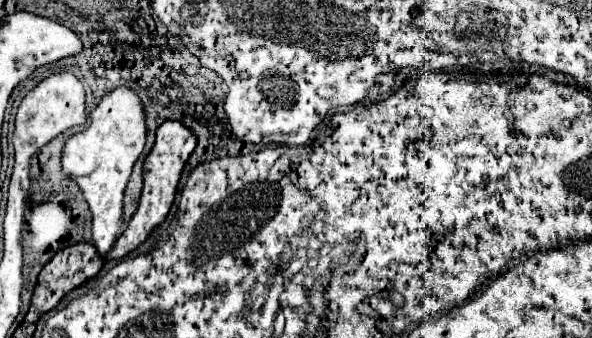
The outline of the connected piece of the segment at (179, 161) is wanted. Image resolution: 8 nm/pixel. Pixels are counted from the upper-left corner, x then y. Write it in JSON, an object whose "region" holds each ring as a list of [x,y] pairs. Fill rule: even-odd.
{"region":[[[166,120],[156,128],[156,142],[144,162],[144,190],[142,190],[140,206],[138,206],[136,214],[132,216],[128,228],[116,240],[112,252],[106,258],[124,258],[132,250],[136,250],[142,242],[146,242],[148,236],[154,232],[154,228],[166,220],[170,206],[174,202],[174,192],[176,192],[176,184],[180,180],[182,168],[184,168],[186,160],[190,158],[190,154],[194,152],[194,148],[196,148],[196,136],[180,122]]]}

